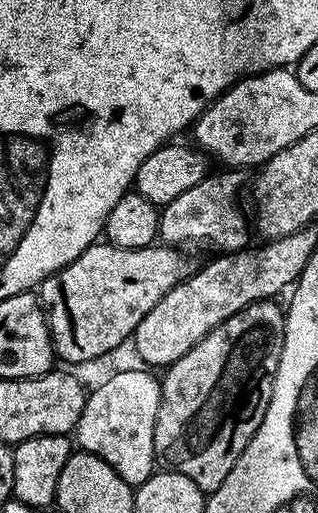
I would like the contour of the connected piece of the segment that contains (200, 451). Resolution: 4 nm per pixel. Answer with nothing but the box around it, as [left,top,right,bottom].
[154,299,285,494]

